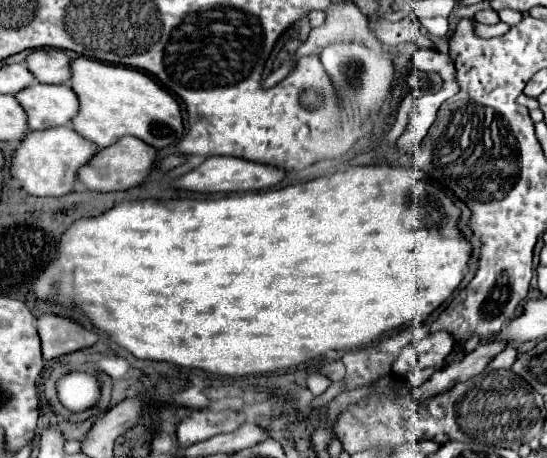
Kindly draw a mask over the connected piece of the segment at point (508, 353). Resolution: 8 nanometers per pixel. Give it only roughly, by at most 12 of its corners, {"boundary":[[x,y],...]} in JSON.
{"boundary":[[507,348],[493,358],[491,368],[509,370],[517,358],[517,348]]}

